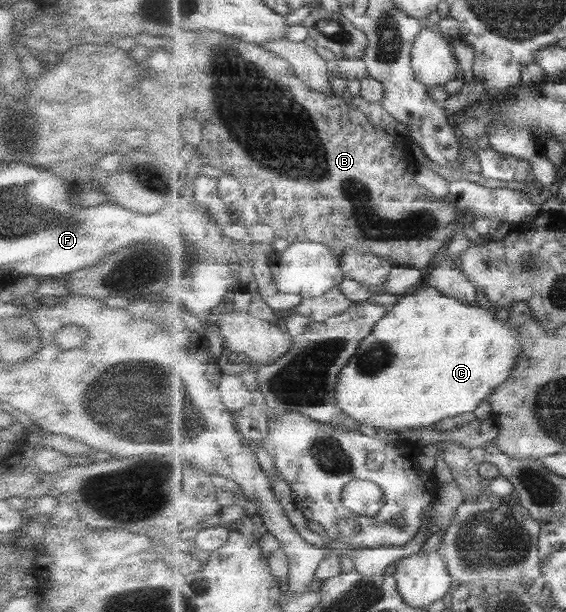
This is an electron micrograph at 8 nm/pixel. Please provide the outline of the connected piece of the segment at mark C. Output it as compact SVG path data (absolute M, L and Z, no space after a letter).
M425 284L419 286L410 295L401 296L395 305L391 309L388 309L382 320L376 323L372 334L362 340L359 352L352 356L346 368L343 368L340 373L335 395L339 407L347 415L350 415L350 418L356 419L358 424L392 430L398 434L405 434L409 430L414 430L414 428L430 428L430 426L434 428L437 422L443 421L445 418L474 412L476 406L480 406L484 400L492 396L497 388L504 385L509 378L512 378L512 374L515 368L517 368L519 360L521 360L521 354L523 354L523 342L520 342L518 332L508 322L506 313L502 313L498 308L494 308L494 311L491 311L482 308L478 303L467 303L460 299L443 295L438 289Z

